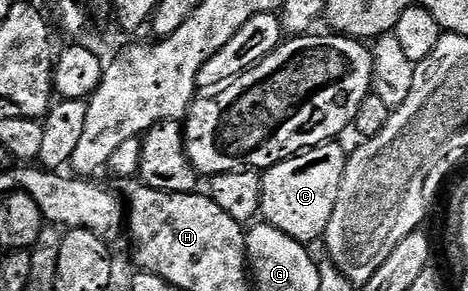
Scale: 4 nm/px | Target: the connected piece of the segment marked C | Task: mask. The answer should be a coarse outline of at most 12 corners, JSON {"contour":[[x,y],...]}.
{"contour":[[337,140],[261,174],[261,216],[311,243],[334,214]]}

